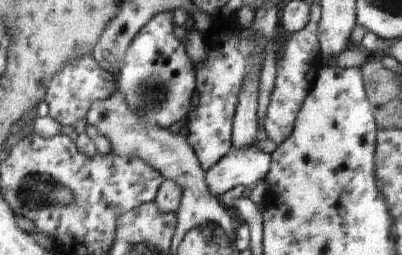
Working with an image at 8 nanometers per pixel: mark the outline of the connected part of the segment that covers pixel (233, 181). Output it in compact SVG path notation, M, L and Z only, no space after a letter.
M258 148L230 149L230 152L216 165L205 171L205 181L210 194L222 196L234 186L252 186L258 180L264 180L271 156Z

